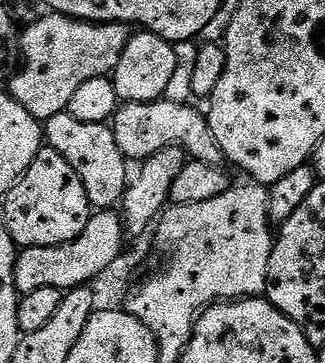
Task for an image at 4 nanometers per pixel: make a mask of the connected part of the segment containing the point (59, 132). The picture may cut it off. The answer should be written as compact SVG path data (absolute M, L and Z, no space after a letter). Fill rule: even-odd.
M64 111L45 122L45 141L50 148L69 159L69 167L73 167L81 183L85 183L85 195L92 210L111 211L122 202L129 186L129 158L118 146L115 130L110 124L81 123L81 119L73 119L71 113Z

